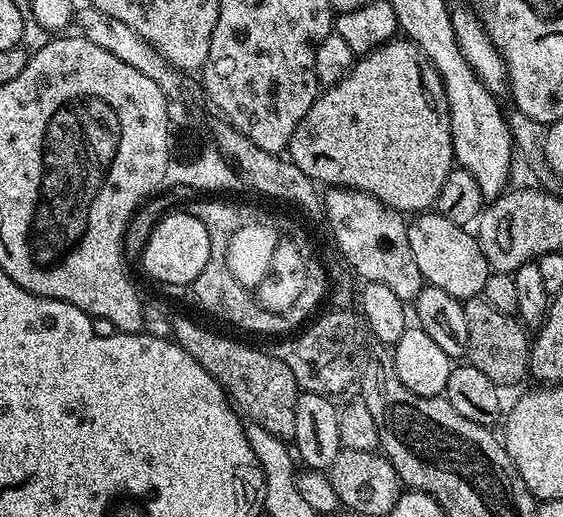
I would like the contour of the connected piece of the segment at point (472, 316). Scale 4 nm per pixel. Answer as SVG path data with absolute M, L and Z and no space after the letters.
M482 297L463 300L466 313L466 326L470 337L468 338L467 366L479 369L486 373L490 381L494 381L497 387L507 389L515 383L520 383L530 375L530 335L523 331L519 318L498 313L498 309L486 305Z

